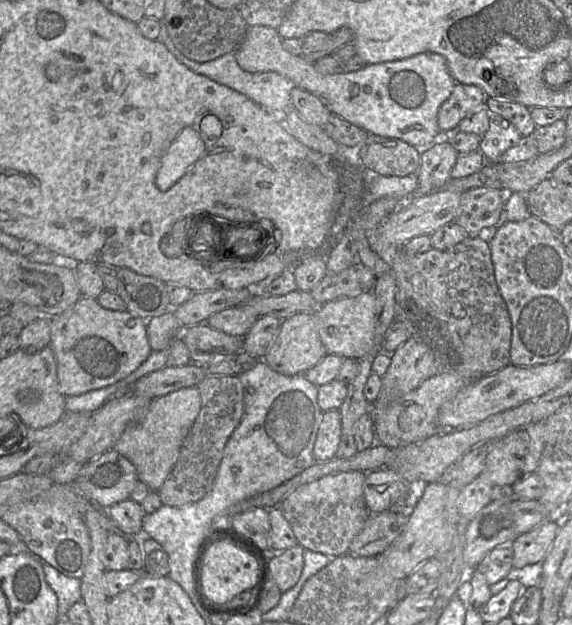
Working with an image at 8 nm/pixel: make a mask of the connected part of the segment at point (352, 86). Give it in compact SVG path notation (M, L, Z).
M250 25L235 50L239 66L250 73L277 72L290 79L295 86L322 99L329 110L369 134L398 138L423 150L442 137L437 113L456 84L444 56L424 52L409 58L367 64L360 70L339 74L320 73L315 63L305 56L295 56L283 47L277 29Z

